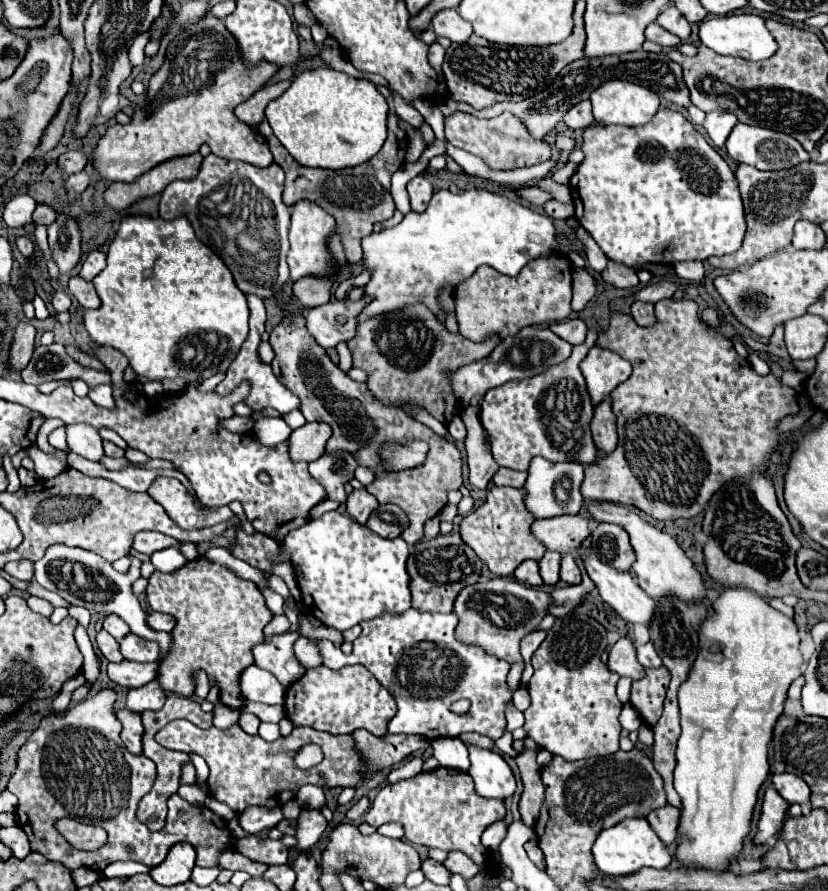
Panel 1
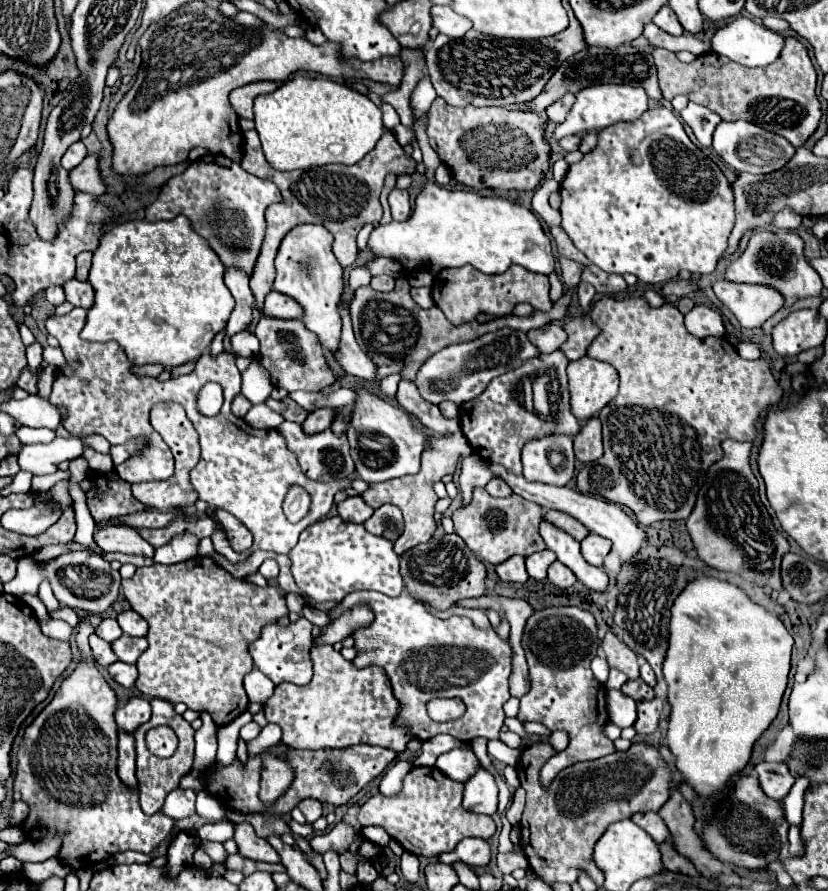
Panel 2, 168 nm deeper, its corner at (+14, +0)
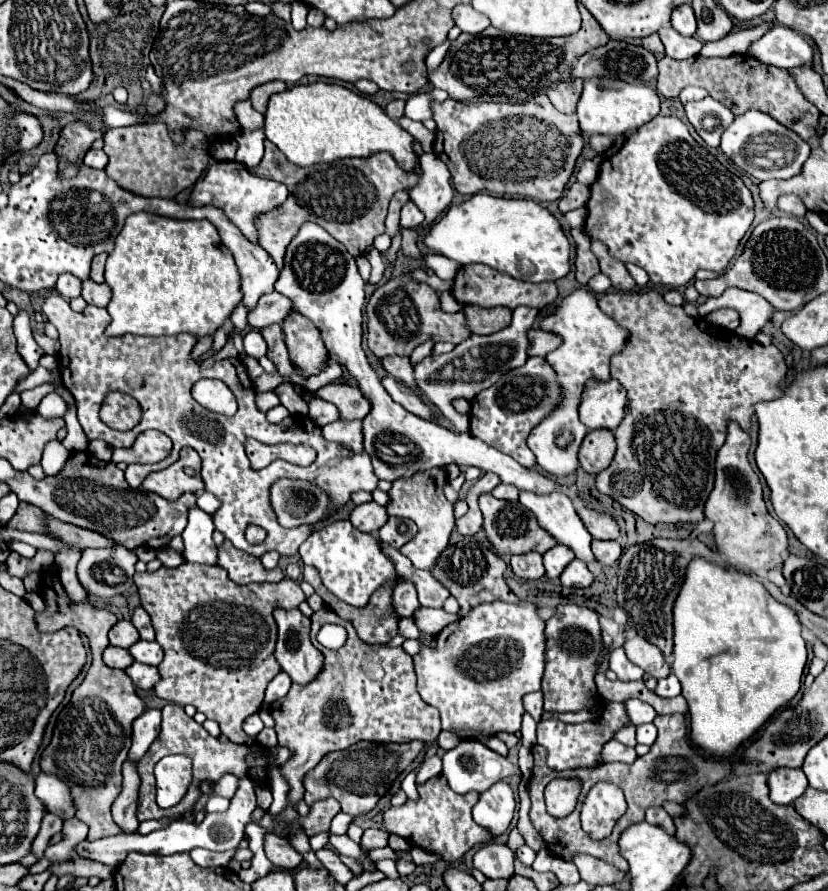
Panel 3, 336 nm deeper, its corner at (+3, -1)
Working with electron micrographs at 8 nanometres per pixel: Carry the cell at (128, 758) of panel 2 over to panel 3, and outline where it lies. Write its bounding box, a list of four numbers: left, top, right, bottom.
[113,762,139,834]

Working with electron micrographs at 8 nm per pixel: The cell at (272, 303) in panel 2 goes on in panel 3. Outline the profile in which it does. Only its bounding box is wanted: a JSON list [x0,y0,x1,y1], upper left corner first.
[247,292,293,330]

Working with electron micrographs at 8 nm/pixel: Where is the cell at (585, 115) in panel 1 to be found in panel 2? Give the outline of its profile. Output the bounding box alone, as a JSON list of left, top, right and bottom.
[546,93,576,123]

